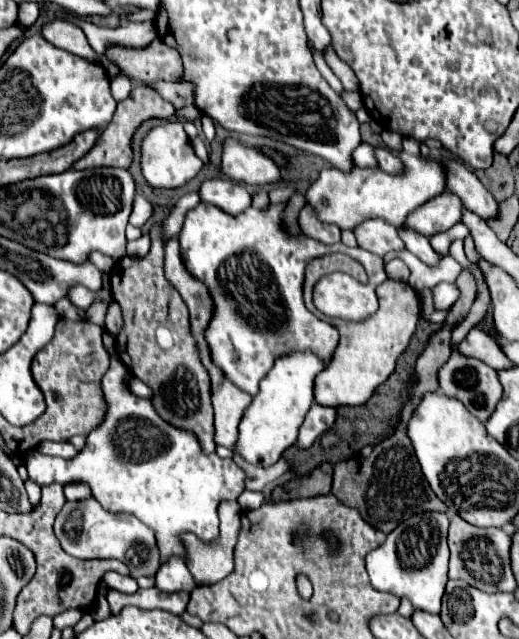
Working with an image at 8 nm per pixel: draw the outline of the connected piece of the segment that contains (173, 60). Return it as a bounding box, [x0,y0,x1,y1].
[105,39,183,81]

